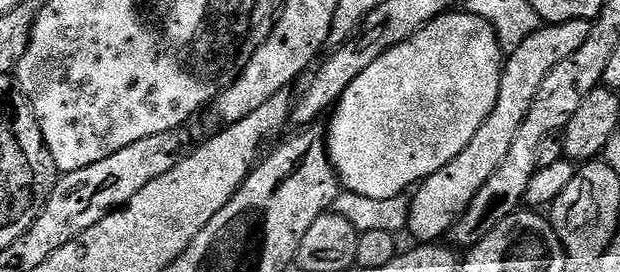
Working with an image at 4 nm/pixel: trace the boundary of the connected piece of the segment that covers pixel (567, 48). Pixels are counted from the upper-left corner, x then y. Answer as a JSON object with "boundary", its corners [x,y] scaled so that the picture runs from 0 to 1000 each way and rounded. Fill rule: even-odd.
{"boundary":[[[913,74],[903,88],[877,85],[840,169],[823,180],[811,239],[808,301],[805,305],[805,357],[802,390],[776,449],[776,478],[763,493],[756,537],[731,581],[705,640],[690,647],[668,695],[669,724],[665,717],[656,768],[655,849],[663,853],[665,886],[669,890],[708,890],[726,857],[727,835],[734,827],[734,805],[750,776],[756,743],[789,669],[789,654],[815,596],[815,566],[821,566],[821,537],[827,537],[827,504],[834,496],[840,449],[847,449],[847,419],[853,419],[853,390],[871,324],[873,301],[885,276],[885,257],[898,243],[918,199],[931,199],[937,169],[944,169],[944,140],[950,140],[955,77],[952,74]]]}

